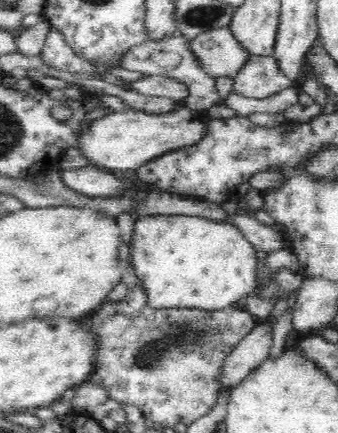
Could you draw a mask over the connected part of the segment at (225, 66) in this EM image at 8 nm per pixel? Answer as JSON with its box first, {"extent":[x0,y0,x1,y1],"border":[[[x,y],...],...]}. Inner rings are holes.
{"extent":[186,27,247,79],"border":[[[227,27],[207,30],[197,34],[194,38],[186,39],[187,47],[193,58],[199,64],[199,69],[205,72],[210,78],[222,78],[222,76],[232,79],[237,70],[247,59],[247,50],[241,47],[239,42],[234,40],[232,33]]]}

